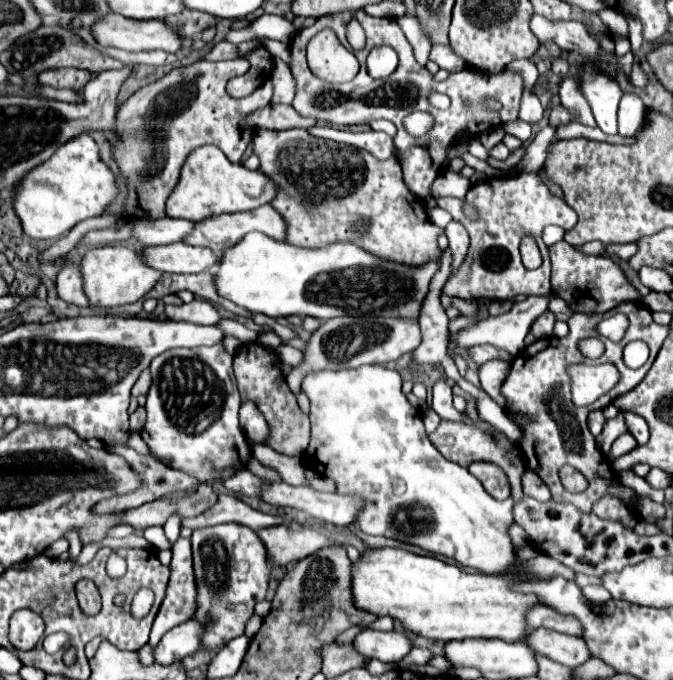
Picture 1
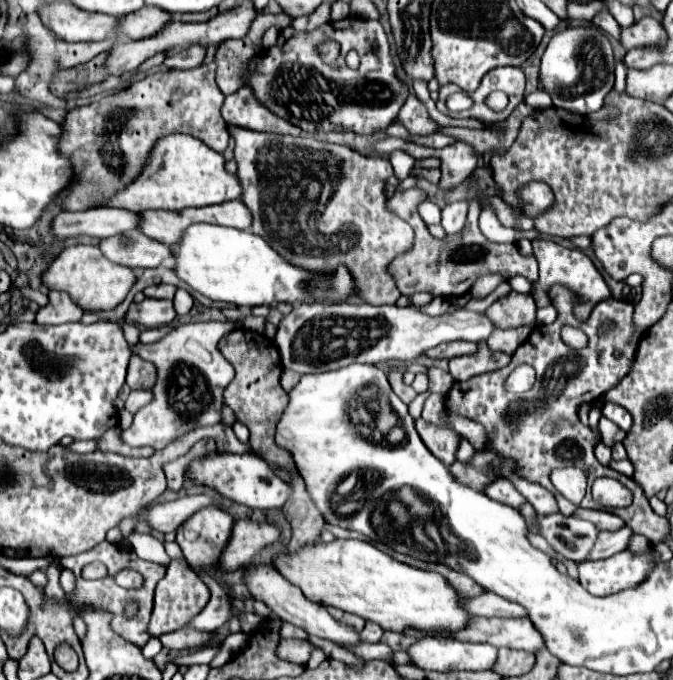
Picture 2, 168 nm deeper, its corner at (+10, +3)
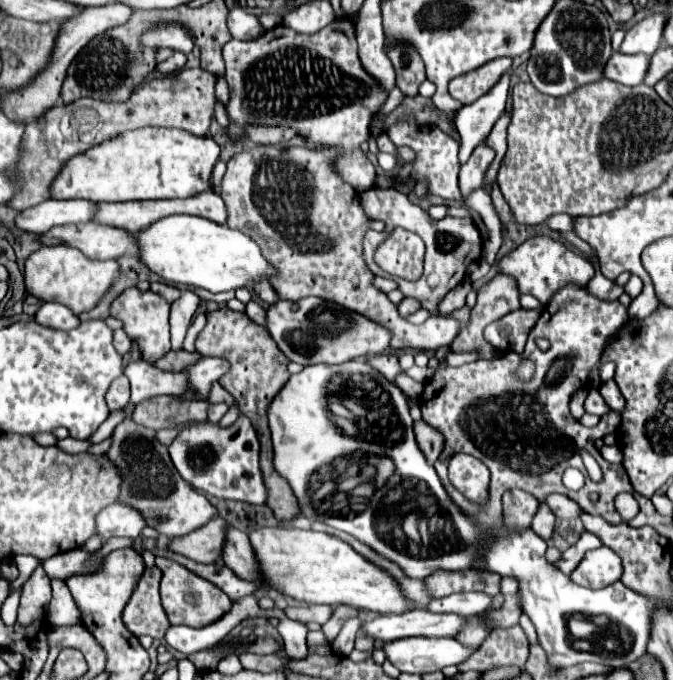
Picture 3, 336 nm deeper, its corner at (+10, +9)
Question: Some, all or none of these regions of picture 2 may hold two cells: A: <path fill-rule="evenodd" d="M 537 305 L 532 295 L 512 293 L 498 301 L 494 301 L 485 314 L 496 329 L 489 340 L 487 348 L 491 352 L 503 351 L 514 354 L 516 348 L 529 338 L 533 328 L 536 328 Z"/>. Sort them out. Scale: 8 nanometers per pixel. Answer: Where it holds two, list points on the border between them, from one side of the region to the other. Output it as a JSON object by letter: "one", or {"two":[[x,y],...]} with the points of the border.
{"A":{"two":[[496,328],[529,326],[532,329]]}}

